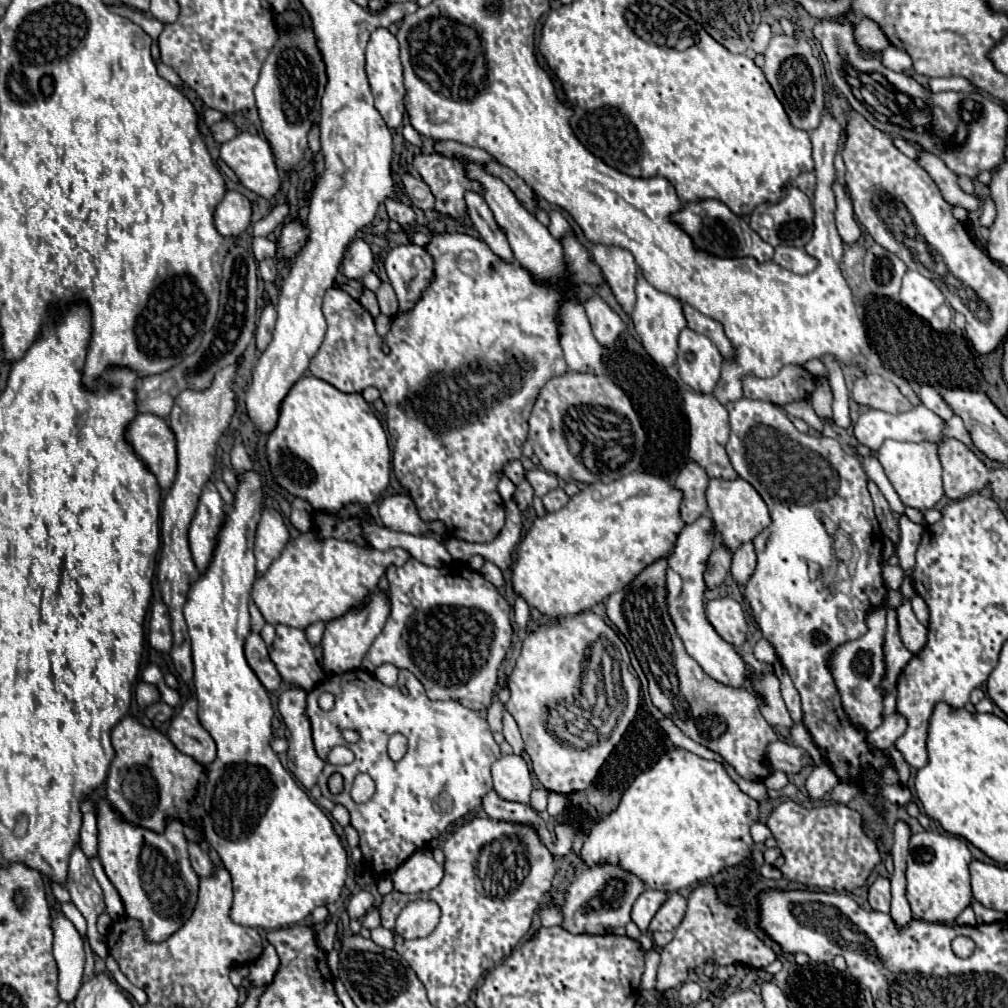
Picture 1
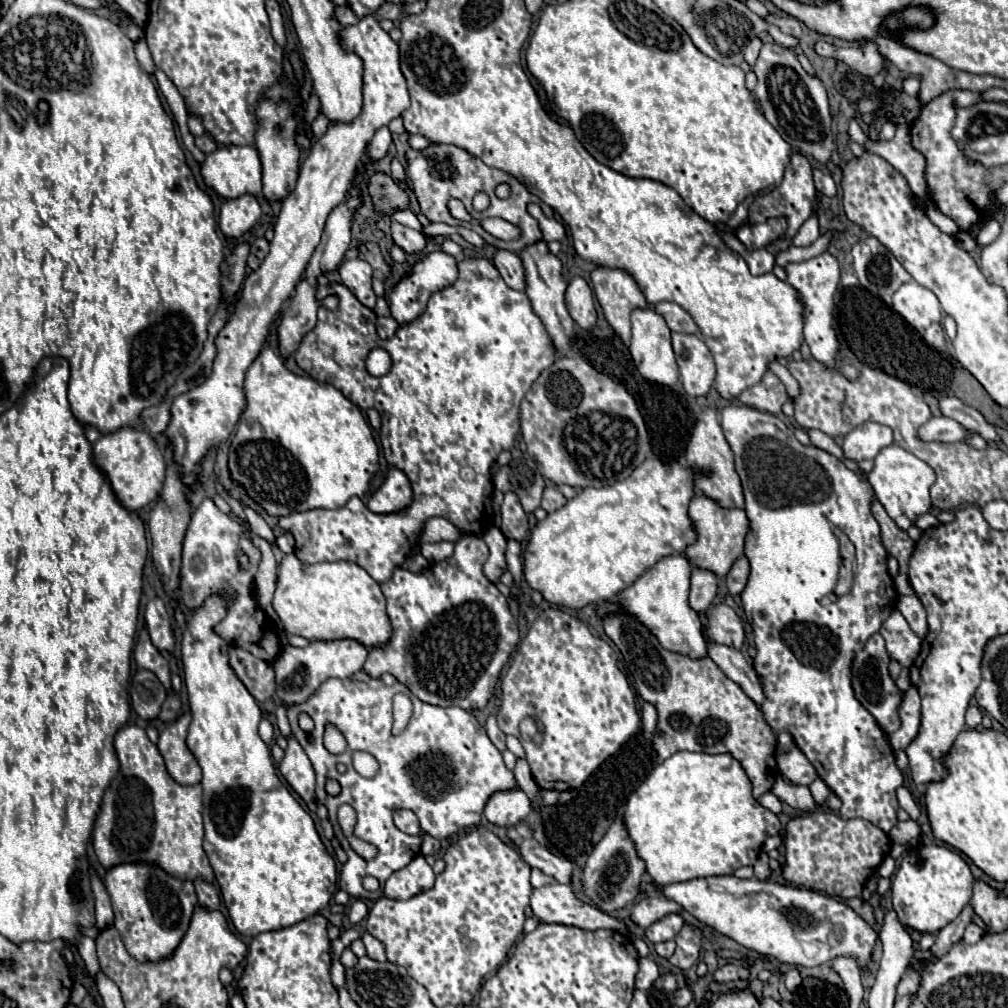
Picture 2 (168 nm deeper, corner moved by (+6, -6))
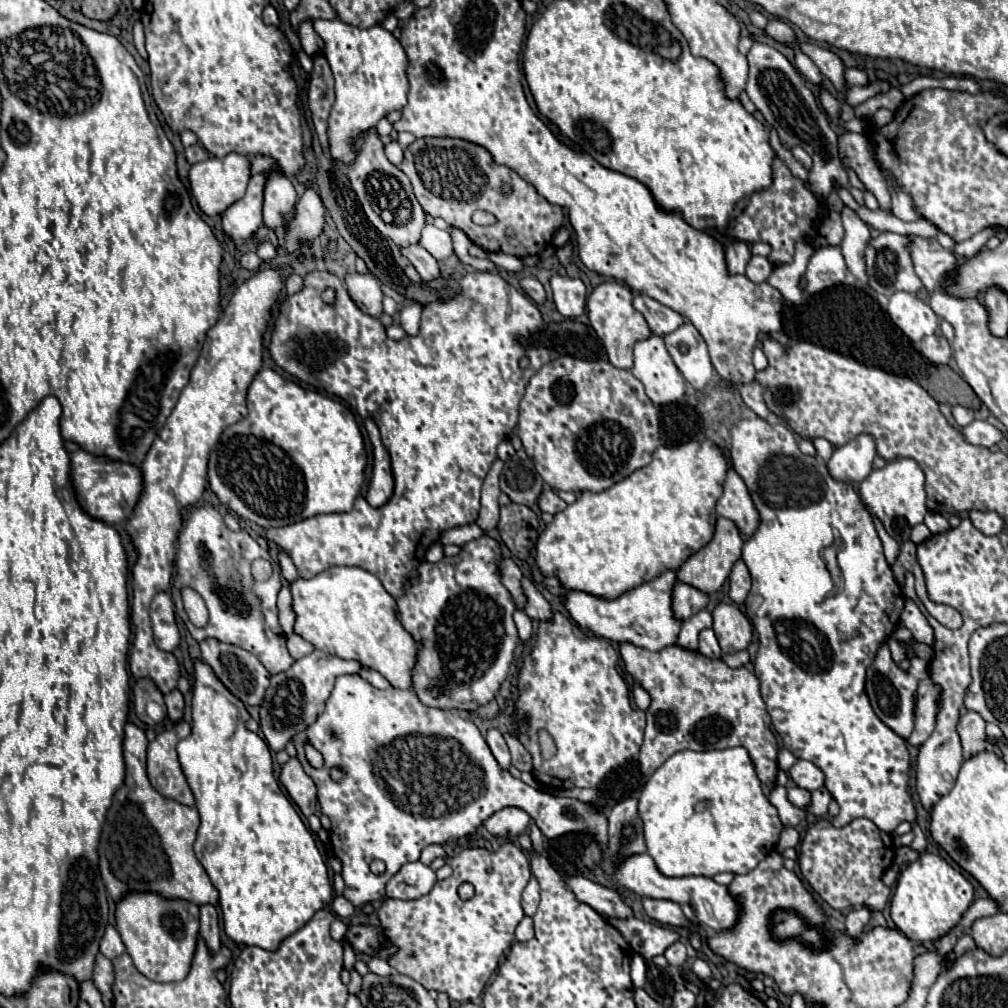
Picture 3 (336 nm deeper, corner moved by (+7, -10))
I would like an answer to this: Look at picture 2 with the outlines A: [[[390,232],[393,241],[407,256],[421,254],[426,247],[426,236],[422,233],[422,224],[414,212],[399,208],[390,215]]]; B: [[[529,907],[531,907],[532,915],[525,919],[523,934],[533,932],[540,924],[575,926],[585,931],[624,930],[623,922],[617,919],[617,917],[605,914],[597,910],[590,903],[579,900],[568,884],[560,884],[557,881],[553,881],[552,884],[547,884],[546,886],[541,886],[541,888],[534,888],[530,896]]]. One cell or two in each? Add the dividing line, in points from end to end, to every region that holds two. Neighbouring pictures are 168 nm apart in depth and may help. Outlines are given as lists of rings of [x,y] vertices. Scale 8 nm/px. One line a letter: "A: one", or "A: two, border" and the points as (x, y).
A: two, border (392, 221), (398, 221), (421, 232)
B: one

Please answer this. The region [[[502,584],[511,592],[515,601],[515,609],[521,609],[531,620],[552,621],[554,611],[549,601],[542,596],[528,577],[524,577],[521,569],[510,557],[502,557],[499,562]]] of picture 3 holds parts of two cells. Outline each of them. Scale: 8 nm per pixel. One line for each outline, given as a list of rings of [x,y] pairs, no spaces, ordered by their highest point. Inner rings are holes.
[[[502,557],[499,562],[499,571],[502,584],[511,592],[515,601],[515,609],[523,611],[527,604],[526,596],[522,588],[523,573],[518,565],[510,557]]]
[[[523,577],[522,588],[527,599],[527,604],[523,612],[529,616],[531,620],[552,621],[554,611],[549,601],[542,596],[528,577]]]

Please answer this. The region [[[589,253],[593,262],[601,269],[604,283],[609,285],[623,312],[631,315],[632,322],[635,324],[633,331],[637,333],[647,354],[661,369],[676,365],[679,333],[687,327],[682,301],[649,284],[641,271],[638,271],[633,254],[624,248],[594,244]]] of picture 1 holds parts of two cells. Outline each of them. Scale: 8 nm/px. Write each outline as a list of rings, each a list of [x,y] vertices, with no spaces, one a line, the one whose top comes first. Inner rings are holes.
[[[594,244],[590,257],[603,273],[615,300],[623,308],[623,312],[632,315],[636,303],[638,267],[631,252],[619,247]]]
[[[638,271],[635,291],[636,303],[631,315],[632,322],[635,324],[633,331],[637,333],[643,348],[658,364],[658,367],[665,369],[676,365],[679,333],[687,327],[682,301],[671,294],[655,289],[652,284],[645,280],[641,271]]]

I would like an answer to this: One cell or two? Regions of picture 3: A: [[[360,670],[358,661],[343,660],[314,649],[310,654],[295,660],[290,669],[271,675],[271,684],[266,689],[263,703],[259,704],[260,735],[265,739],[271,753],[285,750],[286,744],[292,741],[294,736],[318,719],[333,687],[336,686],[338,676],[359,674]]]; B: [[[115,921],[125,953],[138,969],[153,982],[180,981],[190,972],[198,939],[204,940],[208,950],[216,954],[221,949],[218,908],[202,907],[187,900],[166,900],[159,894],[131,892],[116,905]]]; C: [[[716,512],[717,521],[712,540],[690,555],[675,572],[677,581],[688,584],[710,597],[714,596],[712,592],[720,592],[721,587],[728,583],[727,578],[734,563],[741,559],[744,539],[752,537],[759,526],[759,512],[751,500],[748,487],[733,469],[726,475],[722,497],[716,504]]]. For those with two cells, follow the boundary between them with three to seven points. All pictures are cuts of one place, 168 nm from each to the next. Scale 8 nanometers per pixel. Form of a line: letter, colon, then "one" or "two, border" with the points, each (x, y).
A: one
B: two, border (199, 907), (198, 923), (199, 938)
C: two, border (717, 517), (727, 517), (744, 538)

